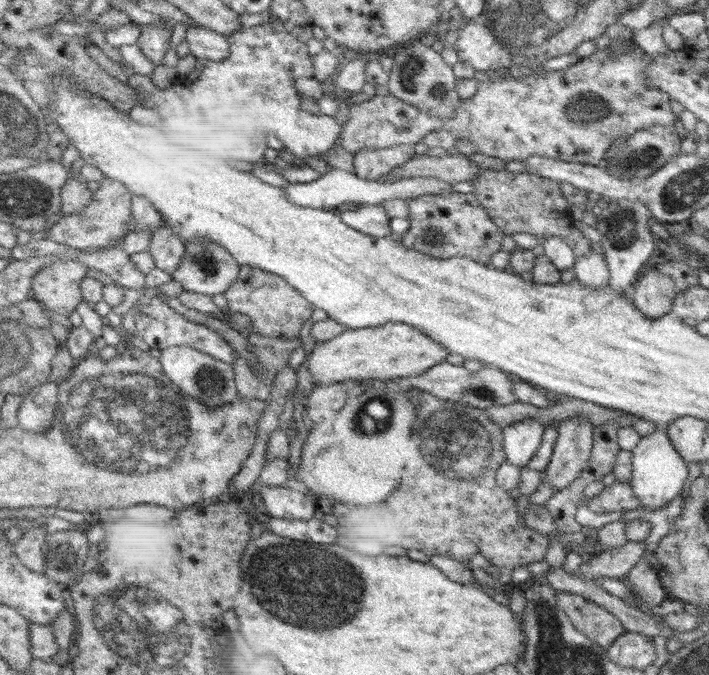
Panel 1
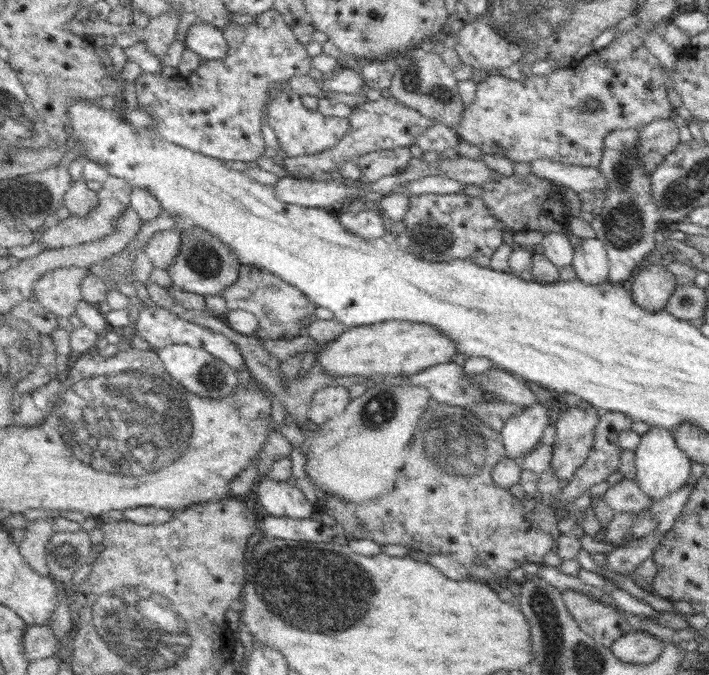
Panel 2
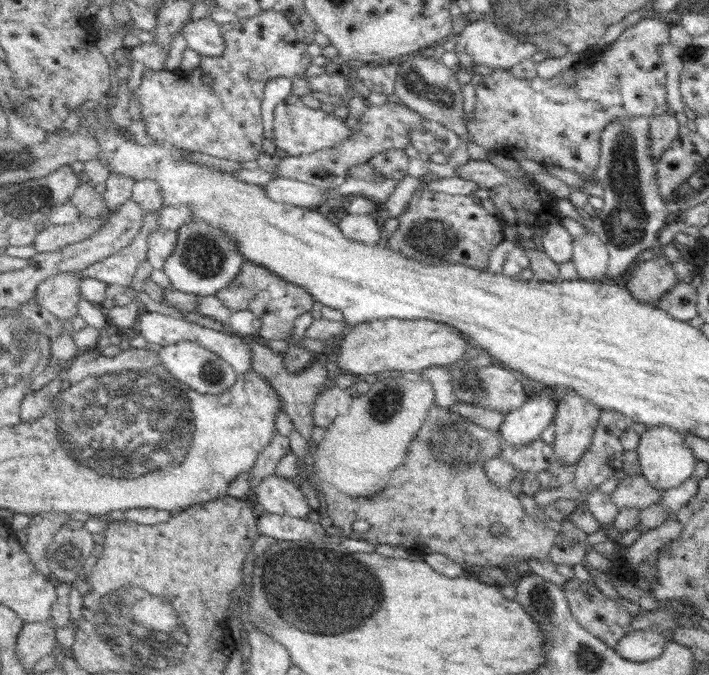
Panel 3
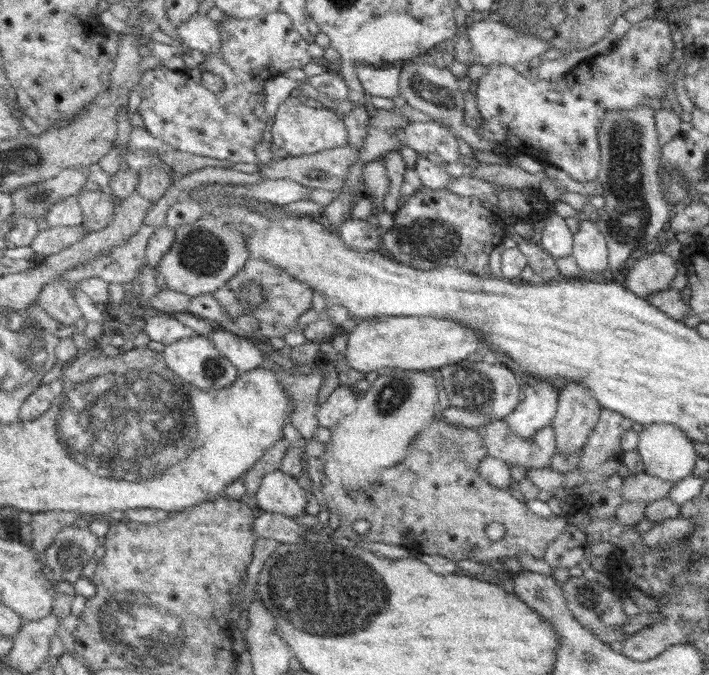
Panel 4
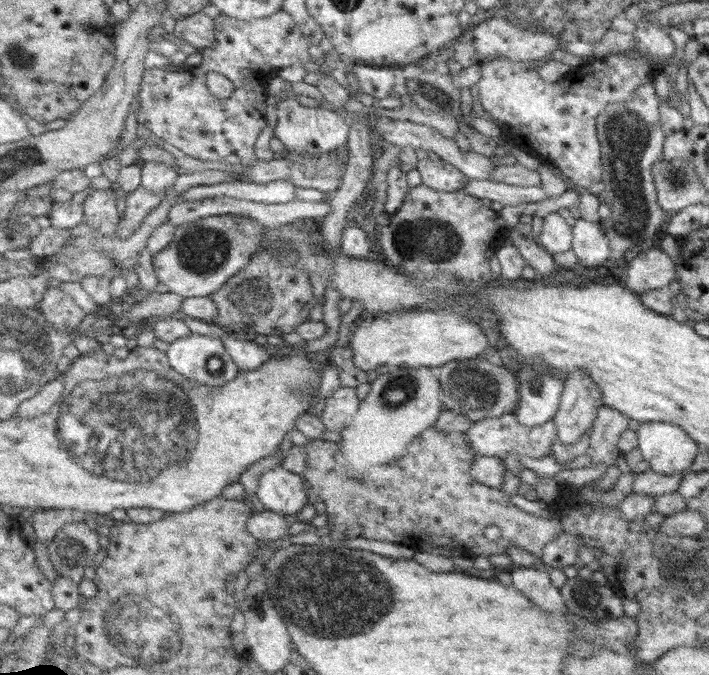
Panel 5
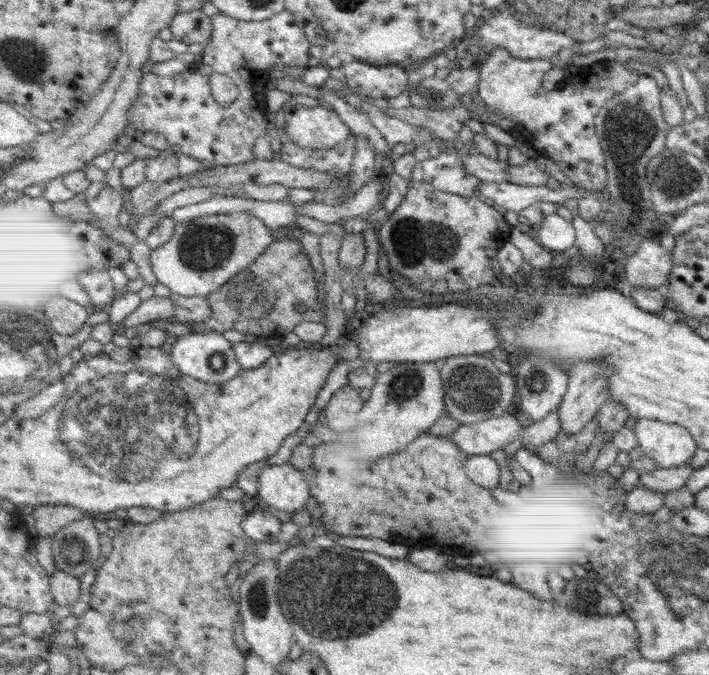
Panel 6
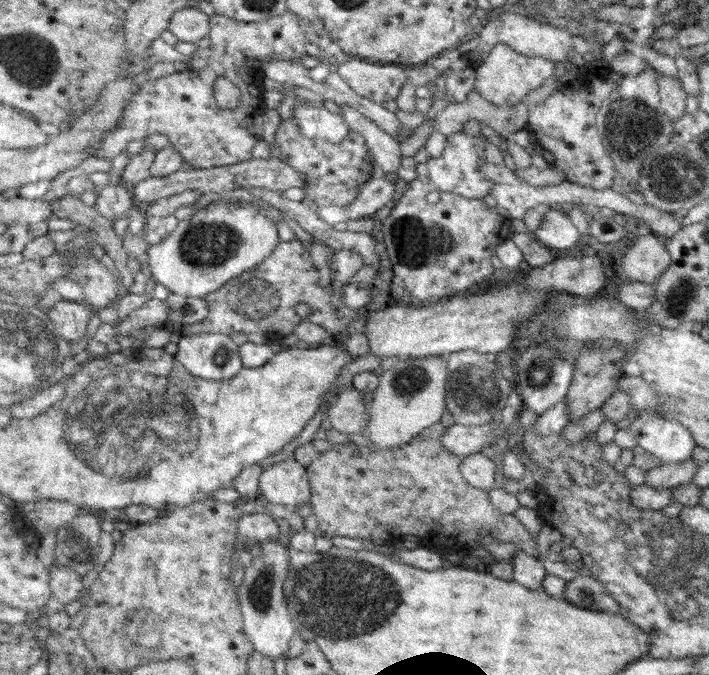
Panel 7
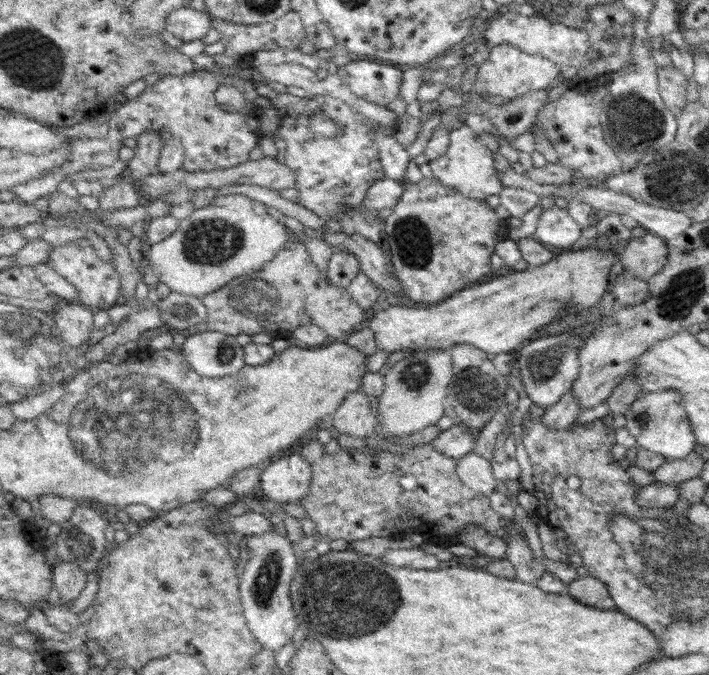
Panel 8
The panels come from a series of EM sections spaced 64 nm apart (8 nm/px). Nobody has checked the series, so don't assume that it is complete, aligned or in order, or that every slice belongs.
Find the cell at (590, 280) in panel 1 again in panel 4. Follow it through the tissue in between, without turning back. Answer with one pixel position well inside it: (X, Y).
(590, 250)

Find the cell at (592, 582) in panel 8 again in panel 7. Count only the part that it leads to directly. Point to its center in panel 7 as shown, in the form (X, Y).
(584, 592)

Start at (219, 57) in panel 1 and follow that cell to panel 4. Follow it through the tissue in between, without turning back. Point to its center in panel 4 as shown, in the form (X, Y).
(203, 34)

